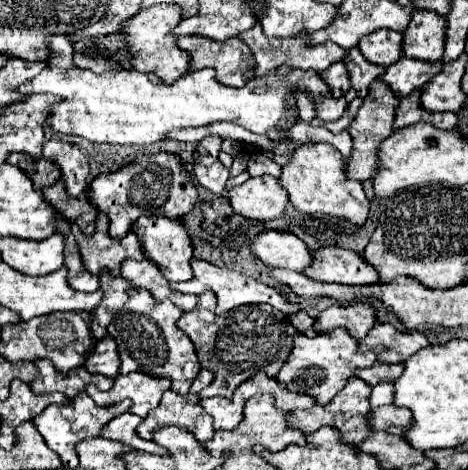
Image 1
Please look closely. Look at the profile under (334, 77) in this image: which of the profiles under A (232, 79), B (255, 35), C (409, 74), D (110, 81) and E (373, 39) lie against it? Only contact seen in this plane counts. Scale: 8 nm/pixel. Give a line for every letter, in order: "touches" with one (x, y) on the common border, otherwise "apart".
A: apart
B: touches (330, 66)
C: apart
D: touches (327, 86)
E: apart

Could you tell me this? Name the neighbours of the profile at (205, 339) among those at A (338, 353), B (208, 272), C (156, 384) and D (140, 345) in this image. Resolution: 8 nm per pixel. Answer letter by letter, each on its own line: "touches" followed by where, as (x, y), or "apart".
A: touches (287, 355)
B: touches (239, 307)
C: apart
D: touches (189, 339)

